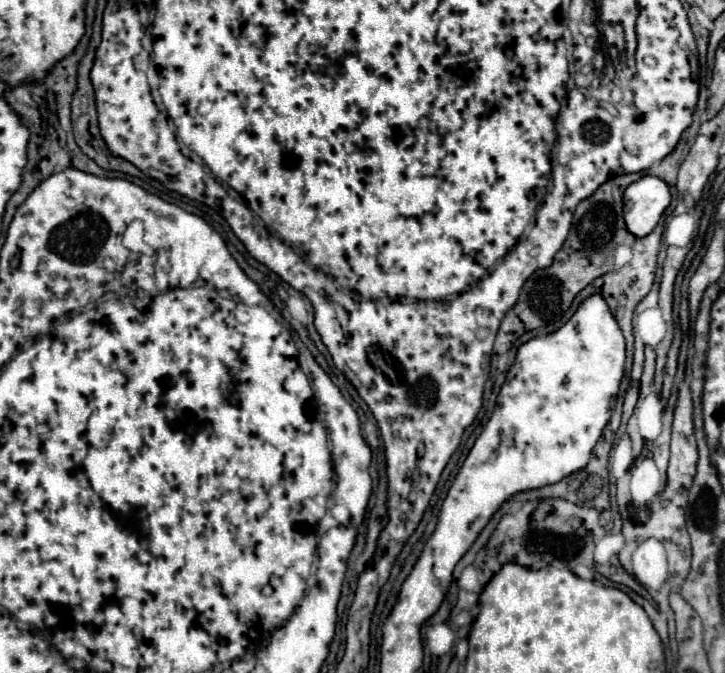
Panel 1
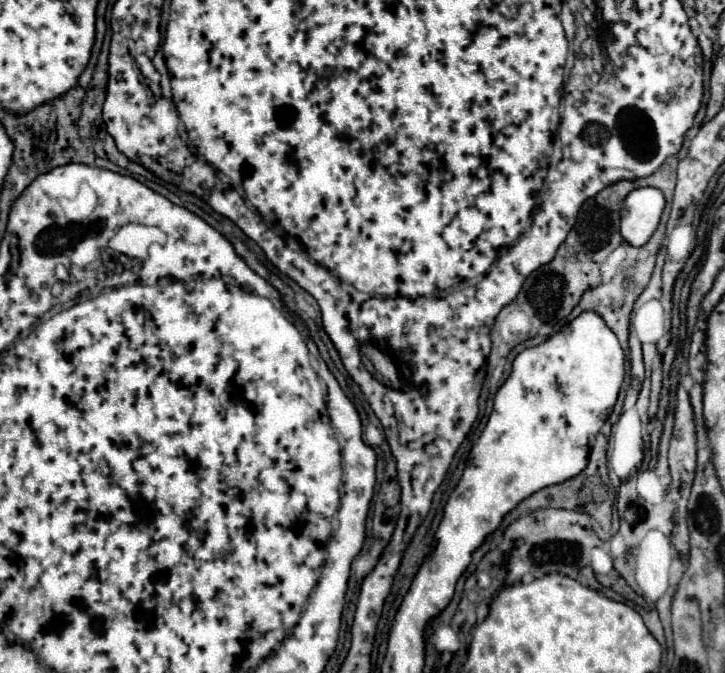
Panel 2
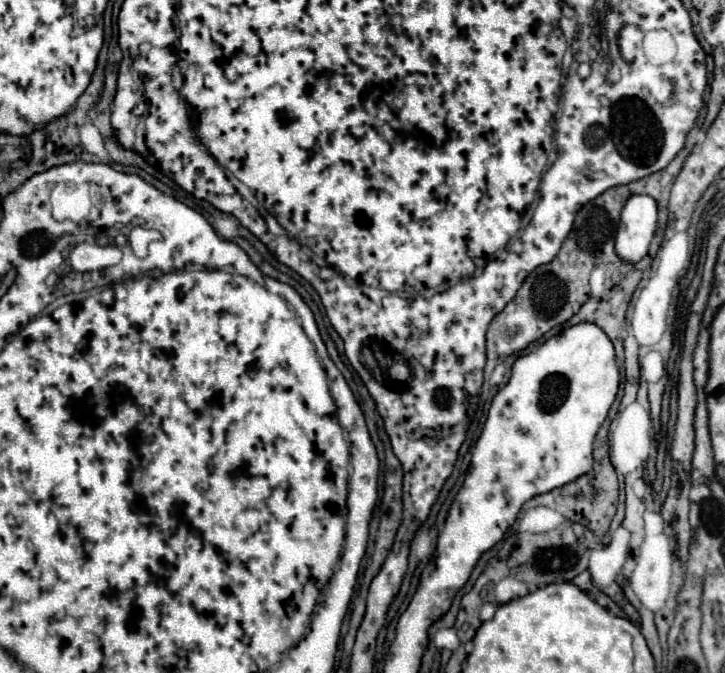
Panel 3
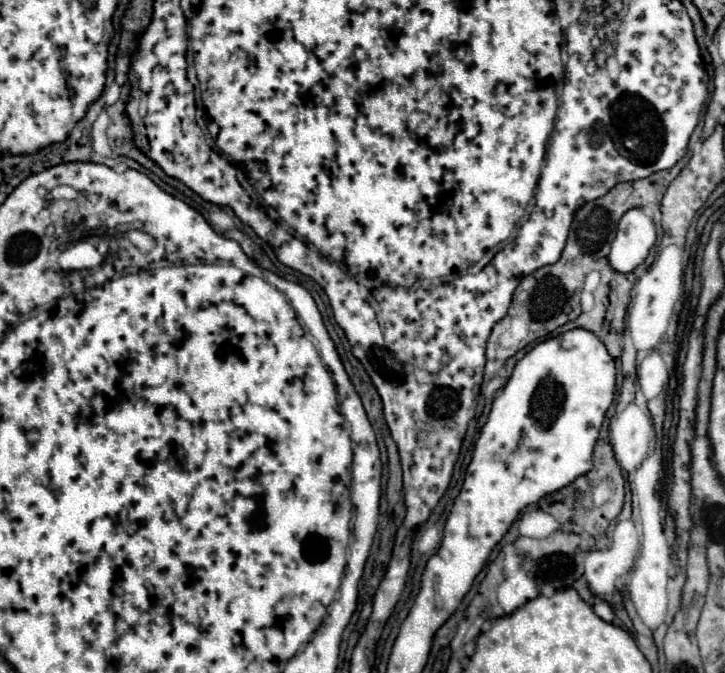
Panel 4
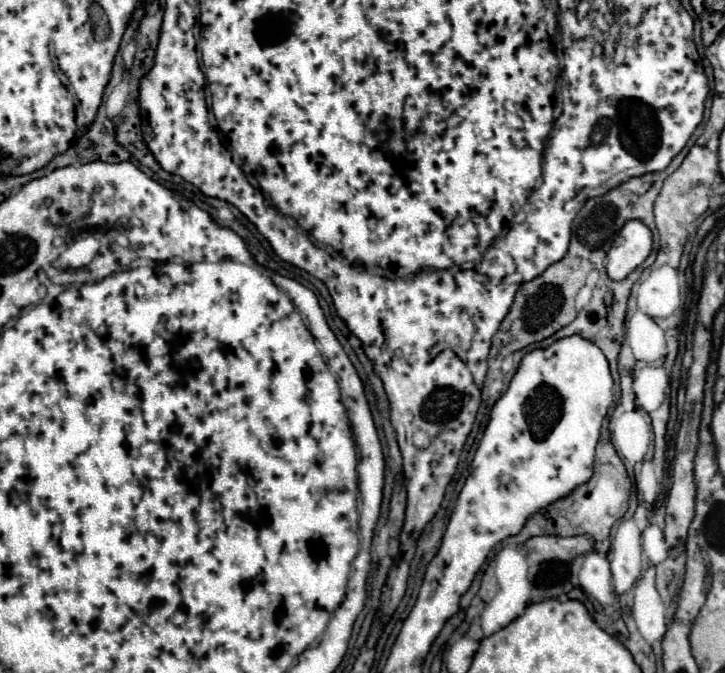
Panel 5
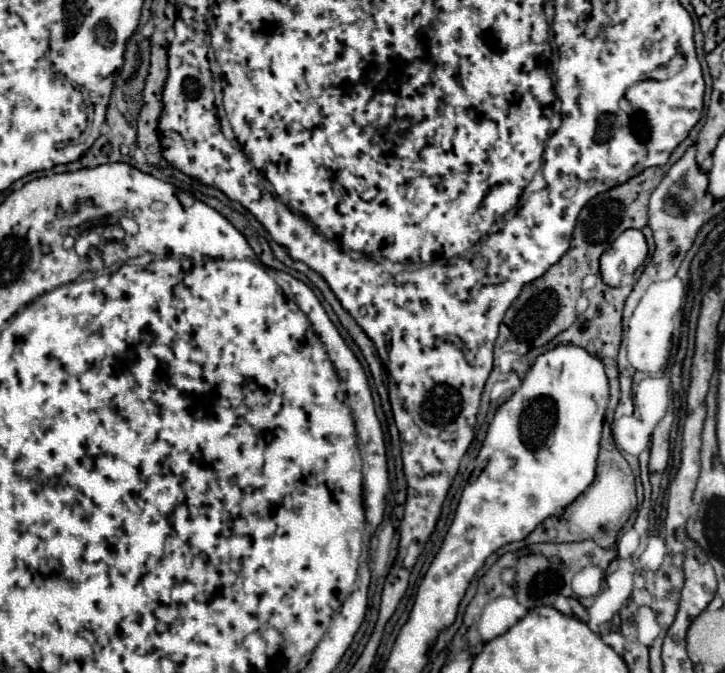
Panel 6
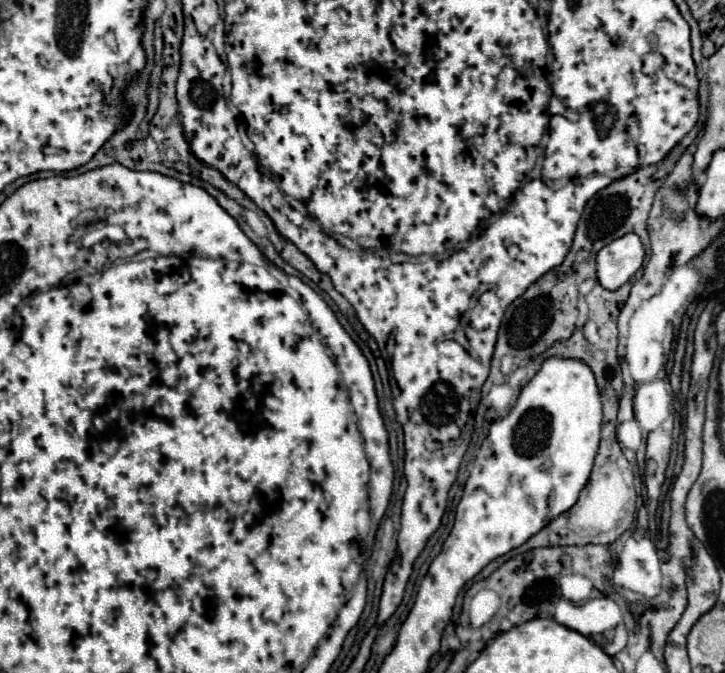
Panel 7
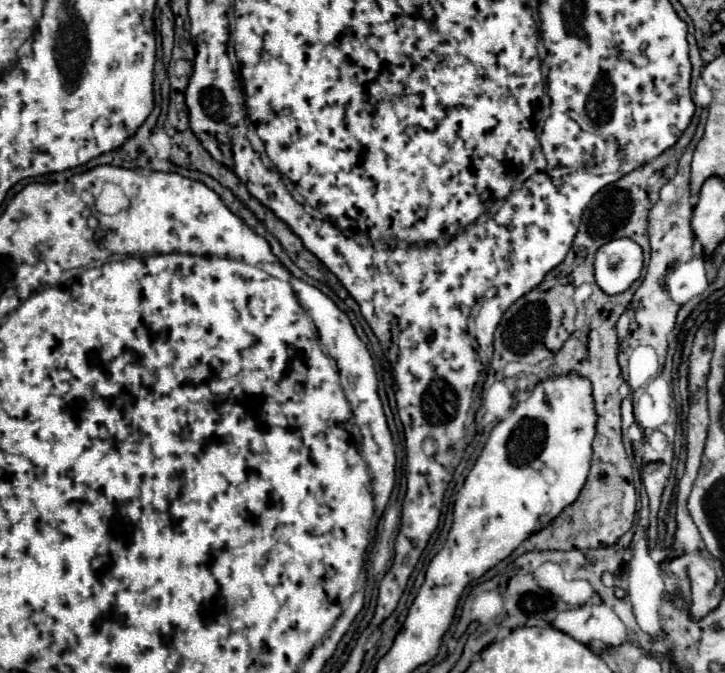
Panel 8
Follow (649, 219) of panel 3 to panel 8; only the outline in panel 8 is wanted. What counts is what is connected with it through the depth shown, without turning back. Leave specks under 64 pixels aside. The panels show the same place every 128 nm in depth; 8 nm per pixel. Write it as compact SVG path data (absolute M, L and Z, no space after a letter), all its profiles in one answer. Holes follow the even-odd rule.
M618 238L596 252L596 284L606 294L622 294L642 272L642 248L630 238Z

